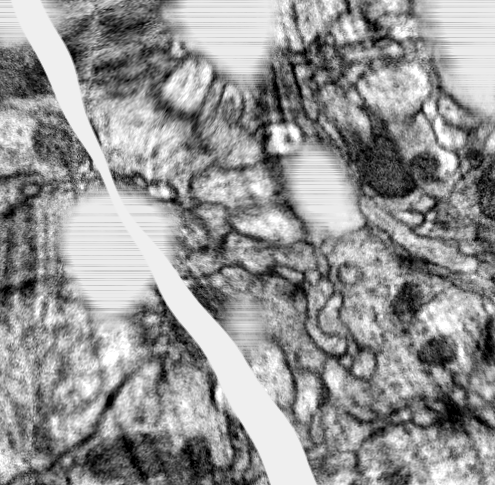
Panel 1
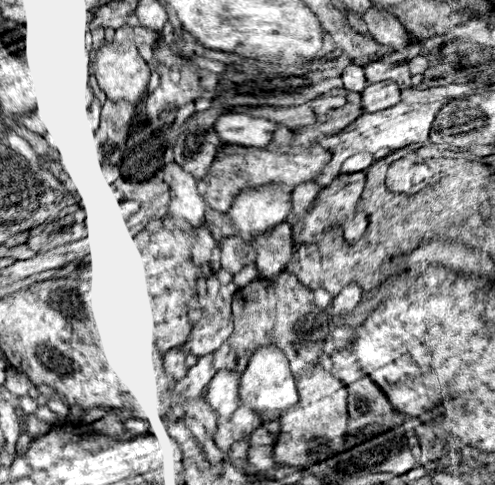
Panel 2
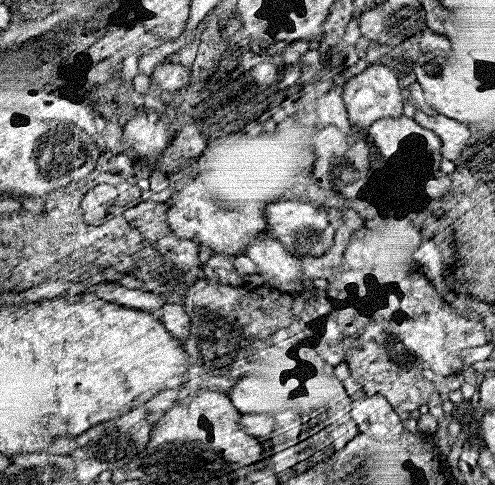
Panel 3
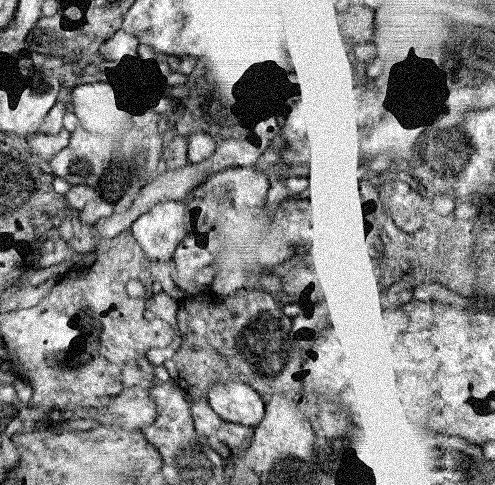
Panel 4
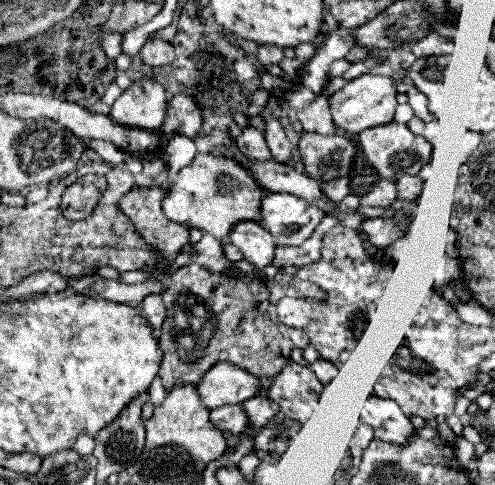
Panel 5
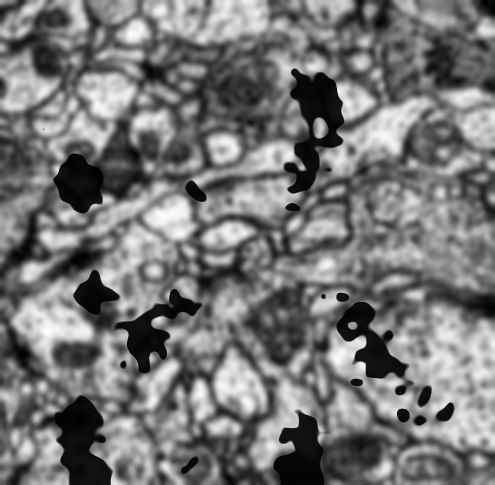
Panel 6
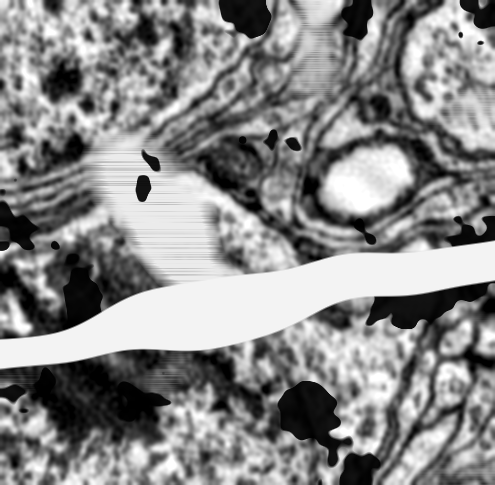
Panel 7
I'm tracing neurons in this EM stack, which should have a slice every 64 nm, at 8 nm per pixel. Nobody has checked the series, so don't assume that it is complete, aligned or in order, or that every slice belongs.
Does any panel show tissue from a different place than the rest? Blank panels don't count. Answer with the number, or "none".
7

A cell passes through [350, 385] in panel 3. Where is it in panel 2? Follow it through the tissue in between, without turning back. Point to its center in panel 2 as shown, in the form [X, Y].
[173, 361]

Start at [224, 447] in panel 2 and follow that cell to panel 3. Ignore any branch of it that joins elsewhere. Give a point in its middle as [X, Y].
[257, 426]

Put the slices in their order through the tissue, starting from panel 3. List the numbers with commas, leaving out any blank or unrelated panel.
3, 5, 4, 6, 1, 2

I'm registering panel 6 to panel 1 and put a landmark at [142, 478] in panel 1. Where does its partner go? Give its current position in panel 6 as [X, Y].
[337, 481]

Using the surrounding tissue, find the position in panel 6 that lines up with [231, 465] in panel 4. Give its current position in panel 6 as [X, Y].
[228, 462]

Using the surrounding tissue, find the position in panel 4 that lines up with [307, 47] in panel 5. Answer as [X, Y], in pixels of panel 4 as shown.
[145, 51]

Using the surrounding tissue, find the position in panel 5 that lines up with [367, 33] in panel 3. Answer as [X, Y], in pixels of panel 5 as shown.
[355, 47]

